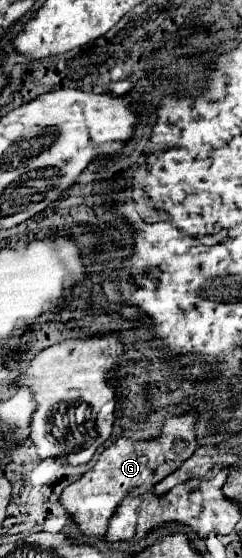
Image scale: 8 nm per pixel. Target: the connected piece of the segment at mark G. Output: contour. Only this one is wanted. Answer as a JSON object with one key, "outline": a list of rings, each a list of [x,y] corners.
{"outline":[[[183,414],[169,418],[163,426],[163,434],[157,440],[135,442],[129,438],[119,438],[113,446],[105,448],[87,474],[83,474],[77,482],[69,484],[61,494],[61,504],[71,514],[73,522],[79,526],[81,534],[91,538],[103,538],[109,518],[115,508],[123,502],[123,498],[135,490],[135,494],[149,492],[155,484],[159,484],[167,474],[175,472],[183,460],[191,458],[197,440],[195,440],[195,418],[197,414]]]}

